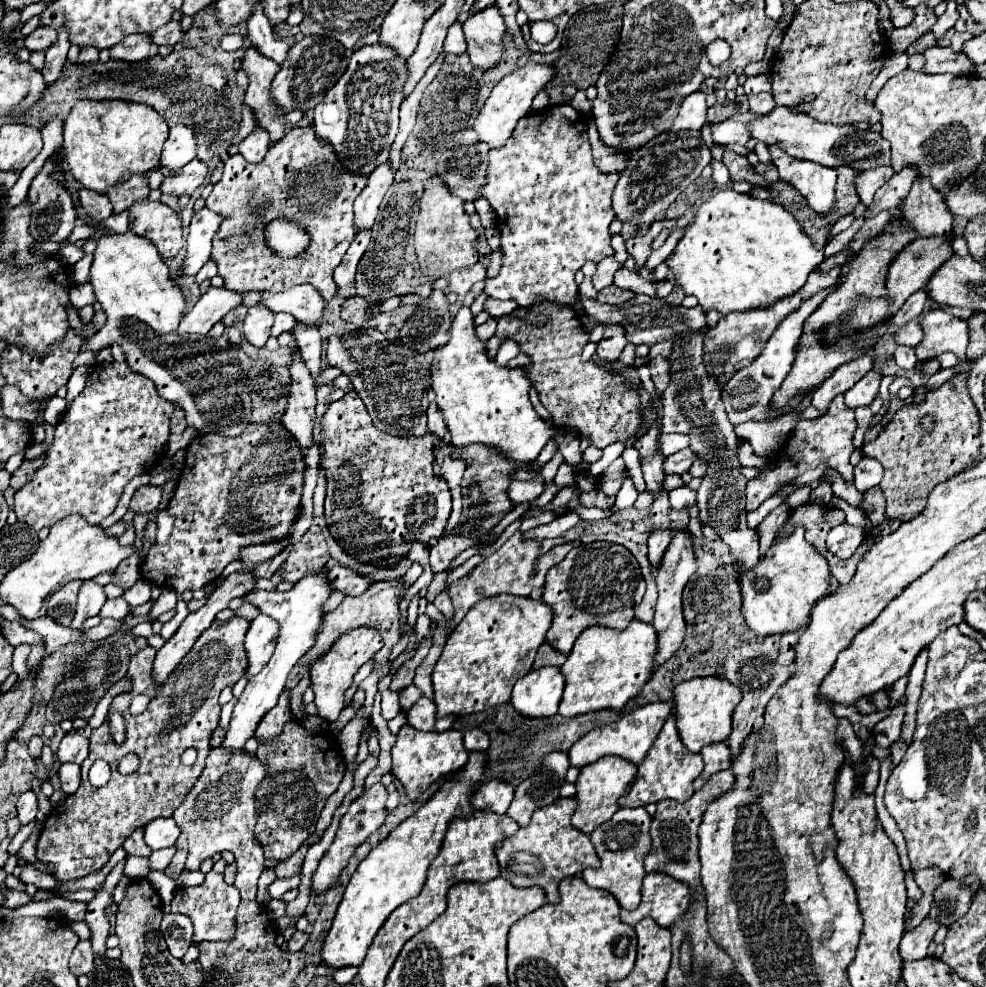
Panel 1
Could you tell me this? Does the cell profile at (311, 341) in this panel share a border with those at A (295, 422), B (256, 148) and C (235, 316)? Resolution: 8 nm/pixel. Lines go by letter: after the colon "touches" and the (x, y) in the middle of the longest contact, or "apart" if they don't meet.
A: touches (306, 365)
B: apart
C: apart

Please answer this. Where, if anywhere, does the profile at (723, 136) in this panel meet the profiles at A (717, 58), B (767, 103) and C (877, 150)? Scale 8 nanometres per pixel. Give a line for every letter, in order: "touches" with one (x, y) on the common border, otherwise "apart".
A: apart
B: touches (755, 112)
C: touches (750, 122)

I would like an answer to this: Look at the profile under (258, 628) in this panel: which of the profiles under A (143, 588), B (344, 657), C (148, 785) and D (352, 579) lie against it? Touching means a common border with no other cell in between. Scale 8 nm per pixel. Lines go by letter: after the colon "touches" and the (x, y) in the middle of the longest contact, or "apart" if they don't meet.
A: apart
B: apart
C: touches (245, 649)
D: apart

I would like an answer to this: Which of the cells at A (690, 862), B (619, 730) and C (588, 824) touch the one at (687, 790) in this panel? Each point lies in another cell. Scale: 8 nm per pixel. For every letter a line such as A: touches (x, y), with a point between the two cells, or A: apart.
A: touches (676, 800)
B: touches (655, 739)
C: touches (629, 787)

